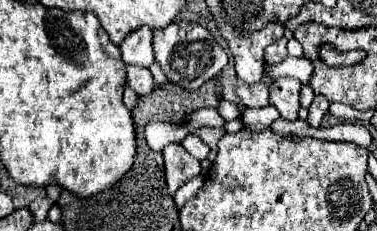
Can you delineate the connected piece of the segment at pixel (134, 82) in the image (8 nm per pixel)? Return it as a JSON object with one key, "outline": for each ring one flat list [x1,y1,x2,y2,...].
{"outline":[[125,66,127,70,127,84,139,94,139,96,145,96,153,90,155,86,155,80,151,76,151,72,147,68,141,68,141,66]]}

